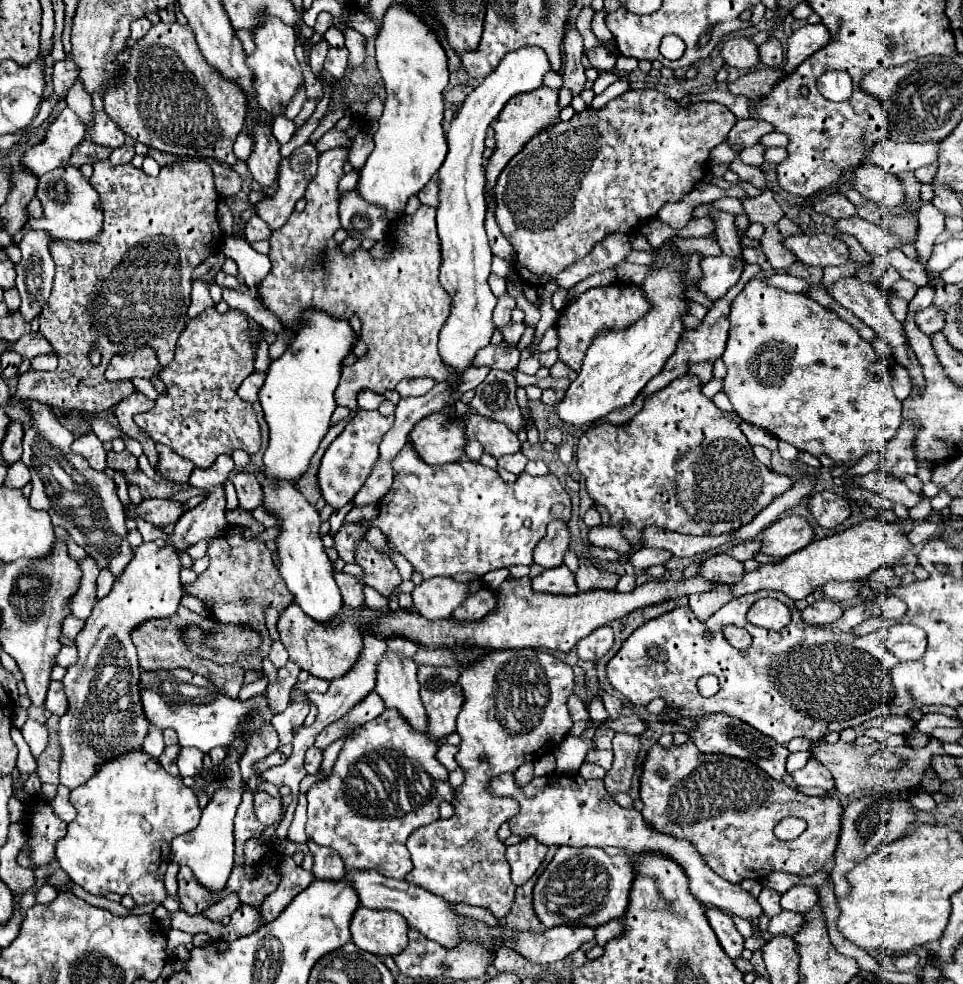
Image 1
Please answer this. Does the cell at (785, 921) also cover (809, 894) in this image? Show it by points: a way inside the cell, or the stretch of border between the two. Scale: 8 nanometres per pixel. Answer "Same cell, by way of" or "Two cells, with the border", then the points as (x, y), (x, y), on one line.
Two cells, with the border (782, 910), (805, 913)

